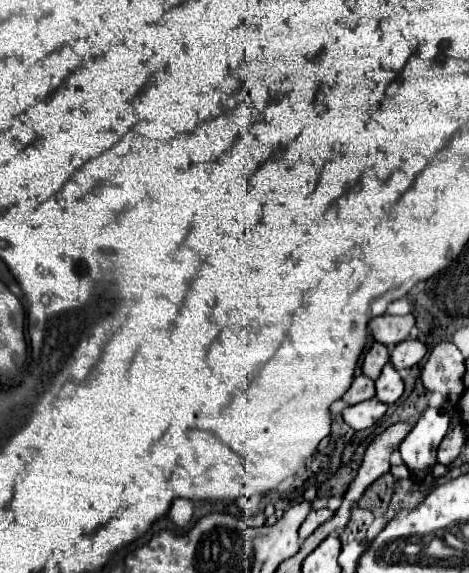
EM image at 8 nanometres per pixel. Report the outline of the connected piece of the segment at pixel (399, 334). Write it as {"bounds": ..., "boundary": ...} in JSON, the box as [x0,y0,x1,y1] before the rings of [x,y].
{"bounds":[370,315,416,347],"boundary":[[[380,315],[370,321],[370,329],[372,329],[374,339],[386,347],[406,341],[410,337],[410,331],[414,325],[416,325],[416,319],[412,315],[406,315],[406,317]]]}

